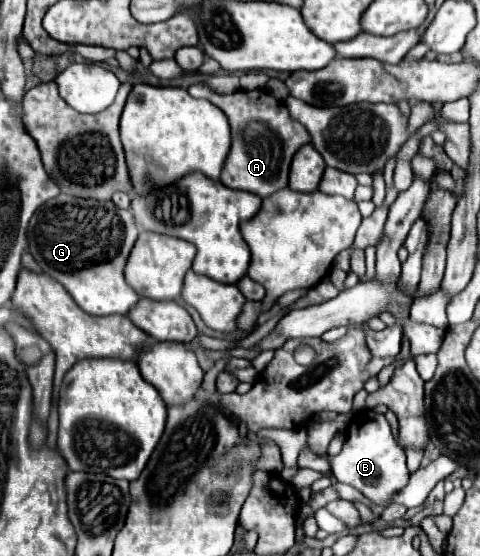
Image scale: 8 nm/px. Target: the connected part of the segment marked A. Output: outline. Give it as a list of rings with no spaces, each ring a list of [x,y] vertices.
[[[194,84],[188,88],[194,98],[204,98],[216,104],[230,120],[232,148],[226,158],[220,182],[234,190],[246,190],[260,198],[266,198],[288,186],[290,162],[300,146],[310,144],[310,134],[302,124],[290,118],[284,102],[270,96],[266,90],[240,90],[234,94],[216,94],[206,84]]]

